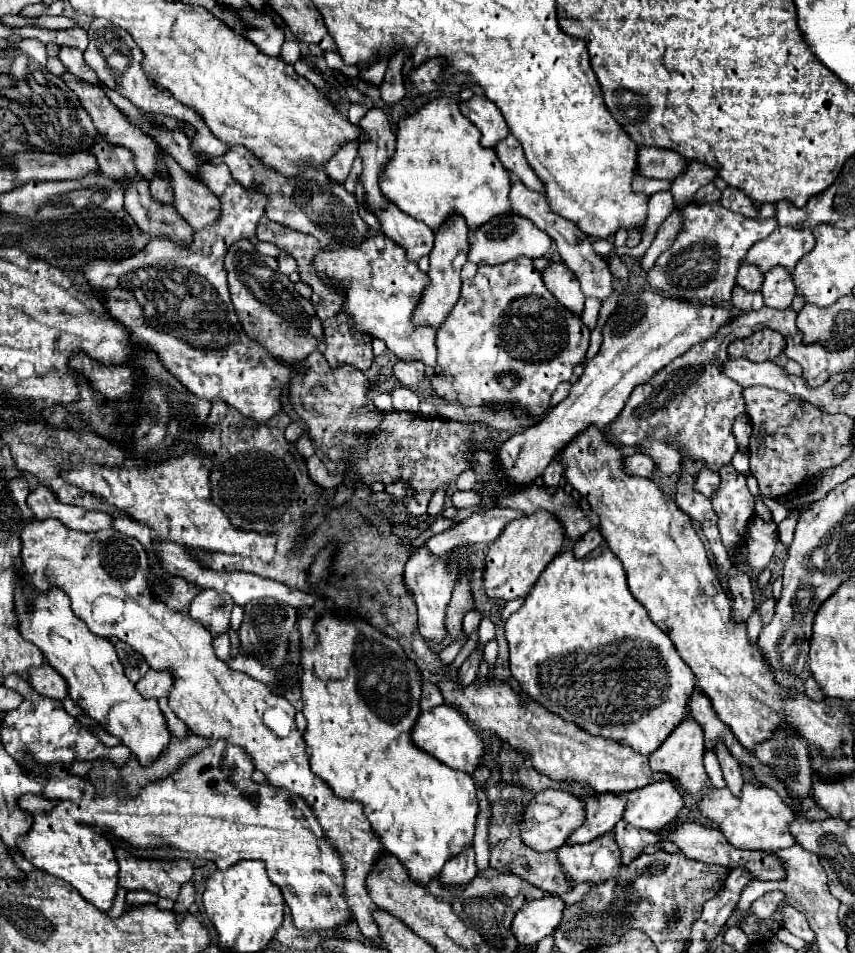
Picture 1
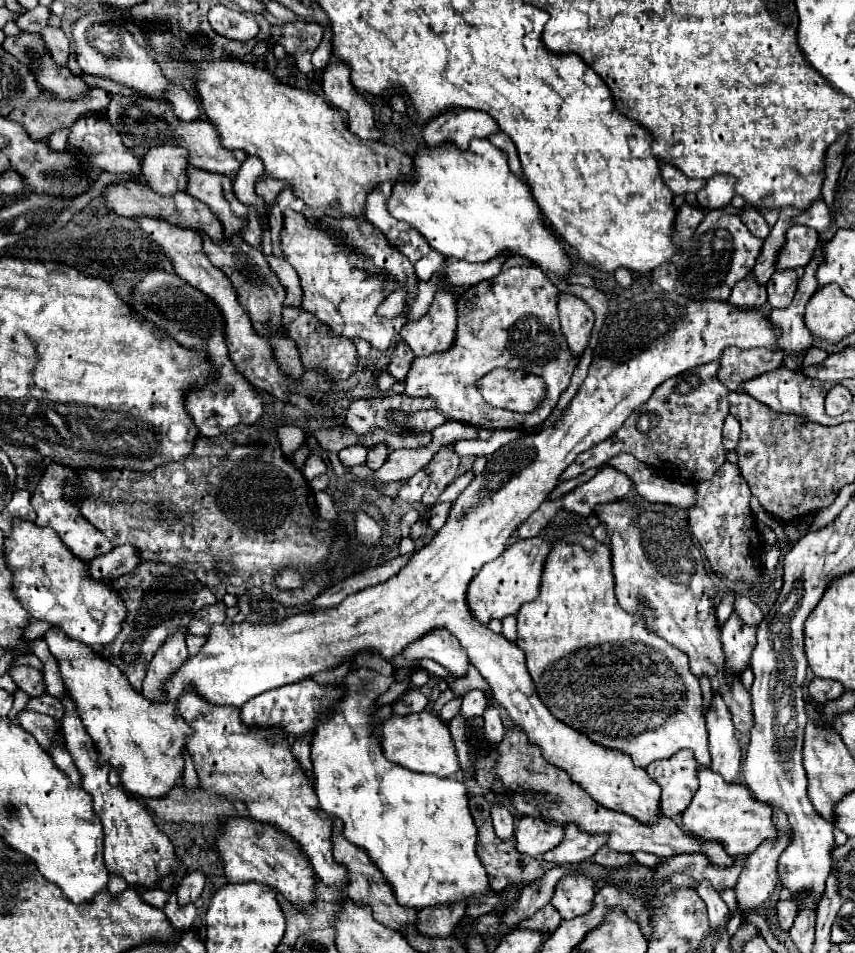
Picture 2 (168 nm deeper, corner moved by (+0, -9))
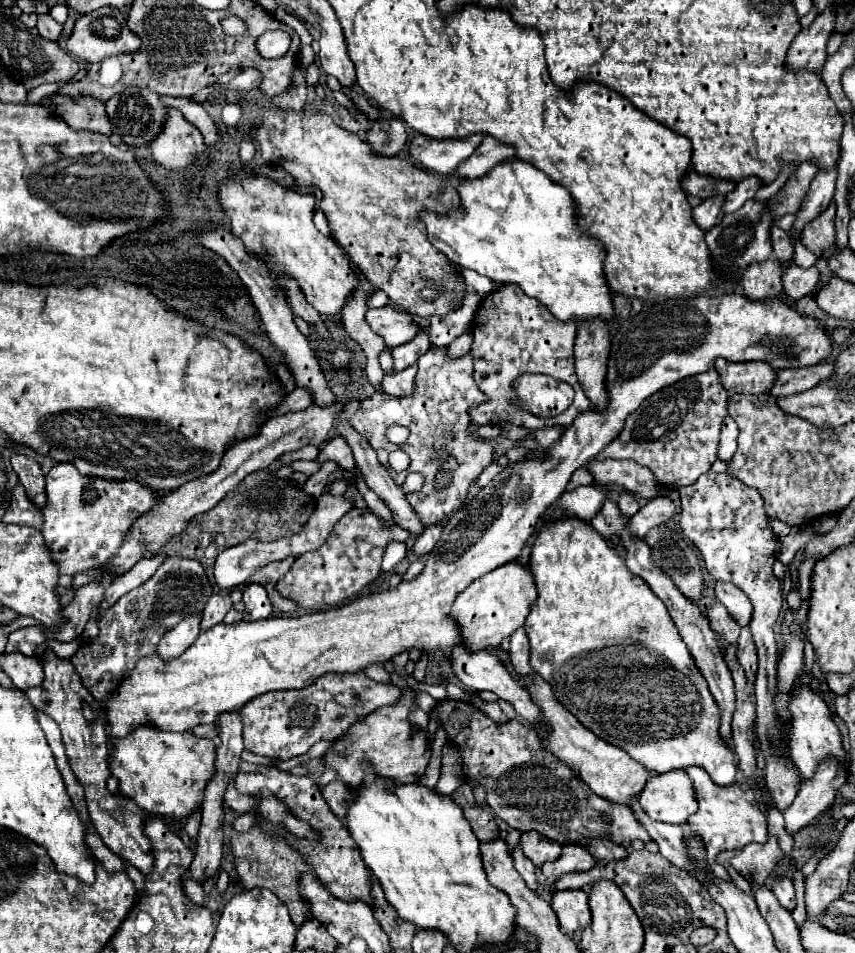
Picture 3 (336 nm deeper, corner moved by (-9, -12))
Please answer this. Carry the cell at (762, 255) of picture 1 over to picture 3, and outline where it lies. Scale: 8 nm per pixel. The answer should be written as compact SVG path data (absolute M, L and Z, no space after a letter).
M832 202L814 222L806 224L802 230L802 246L816 256L822 256L824 248L830 248L834 244L834 212L836 206Z

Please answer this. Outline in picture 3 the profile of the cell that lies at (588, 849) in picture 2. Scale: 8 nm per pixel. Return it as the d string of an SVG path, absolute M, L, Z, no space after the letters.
M580 844L562 846L560 858L552 864L552 878L558 878L566 872L582 872L596 866L596 858Z

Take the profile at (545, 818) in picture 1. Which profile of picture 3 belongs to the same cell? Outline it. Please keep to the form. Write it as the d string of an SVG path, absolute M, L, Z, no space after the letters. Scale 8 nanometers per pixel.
M524 832L520 836L520 844L524 854L534 862L534 866L542 866L548 860L558 860L562 852L560 844L554 844L552 840L538 836L538 832Z

